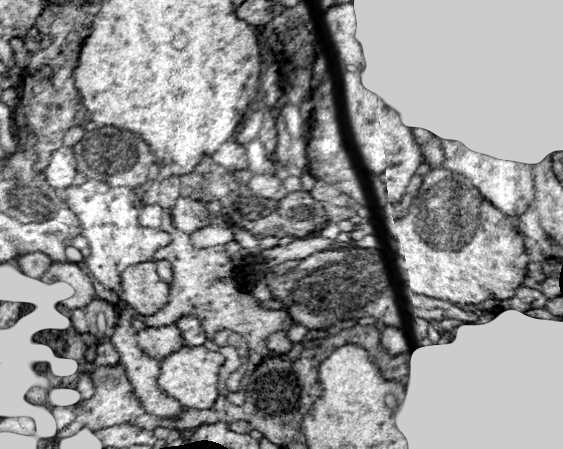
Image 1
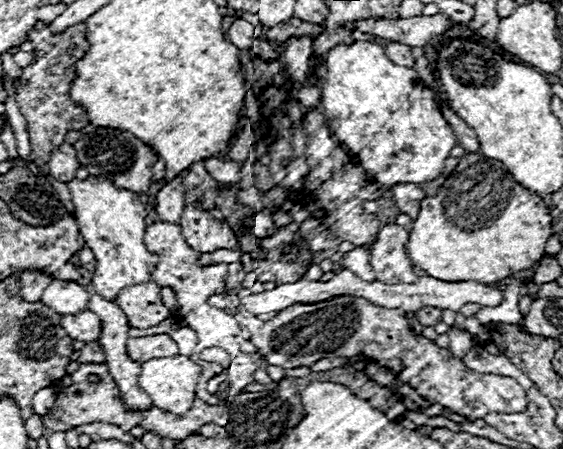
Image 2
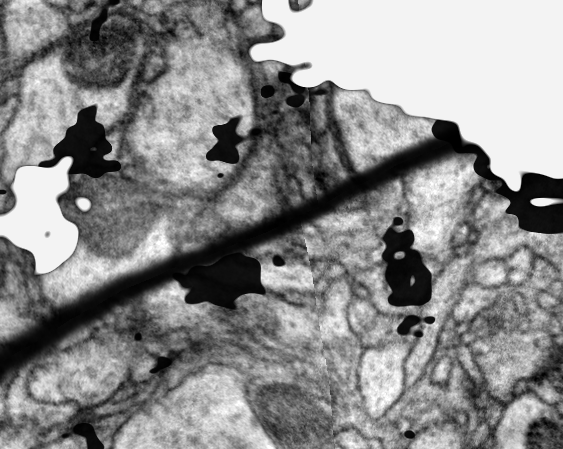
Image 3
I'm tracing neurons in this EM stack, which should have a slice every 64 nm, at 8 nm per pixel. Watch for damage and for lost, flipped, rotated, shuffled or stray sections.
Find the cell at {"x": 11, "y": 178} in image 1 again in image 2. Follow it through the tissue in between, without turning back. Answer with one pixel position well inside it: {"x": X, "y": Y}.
{"x": 30, "y": 198}

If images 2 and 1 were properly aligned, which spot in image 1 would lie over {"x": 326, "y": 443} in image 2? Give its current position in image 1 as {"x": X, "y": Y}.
{"x": 342, "y": 419}

